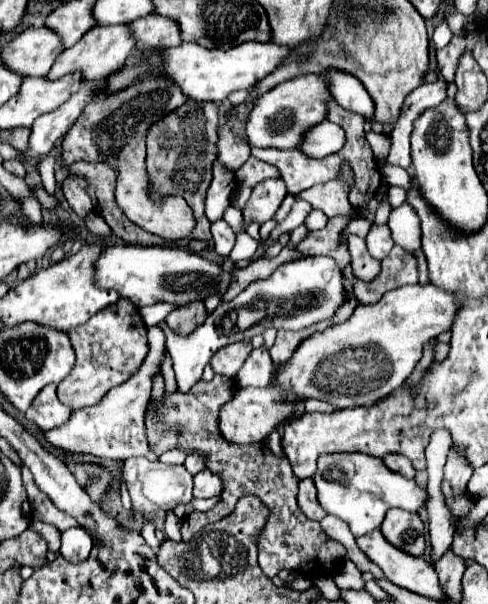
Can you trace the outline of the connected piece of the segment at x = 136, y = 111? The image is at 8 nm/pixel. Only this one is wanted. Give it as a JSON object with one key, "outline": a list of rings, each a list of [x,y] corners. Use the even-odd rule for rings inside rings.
{"outline":[[[161,76],[141,78],[129,90],[115,94],[113,98],[89,102],[75,124],[67,130],[61,142],[61,162],[71,166],[73,162],[103,162],[117,172],[117,204],[129,220],[147,232],[159,234],[165,240],[187,238],[195,228],[193,212],[181,196],[169,196],[161,202],[153,202],[147,196],[147,172],[145,172],[145,136],[151,124],[159,122],[165,114],[179,108],[187,98]]]}

